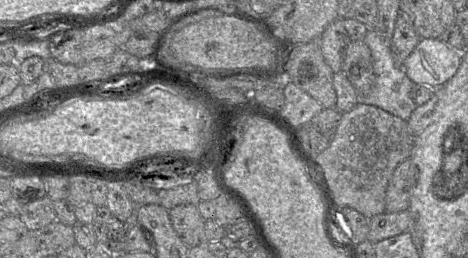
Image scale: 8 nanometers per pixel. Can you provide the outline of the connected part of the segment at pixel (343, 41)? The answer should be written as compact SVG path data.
M340 18L334 20L320 36L323 57L333 73L342 70L344 53L350 43L343 20Z

